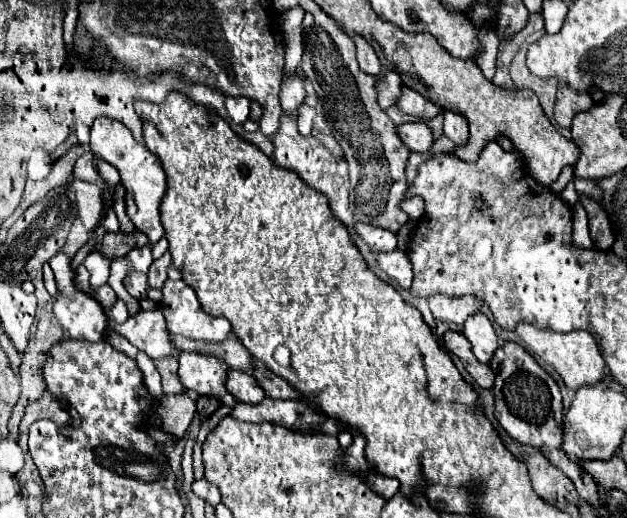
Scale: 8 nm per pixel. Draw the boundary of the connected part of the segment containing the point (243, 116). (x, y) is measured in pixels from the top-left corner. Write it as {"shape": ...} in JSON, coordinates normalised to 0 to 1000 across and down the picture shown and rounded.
{"shape":[[[362,185],[362,216],[365,216],[365,228],[378,239],[388,239],[394,228],[397,228],[397,193],[394,189],[368,189]]]}

